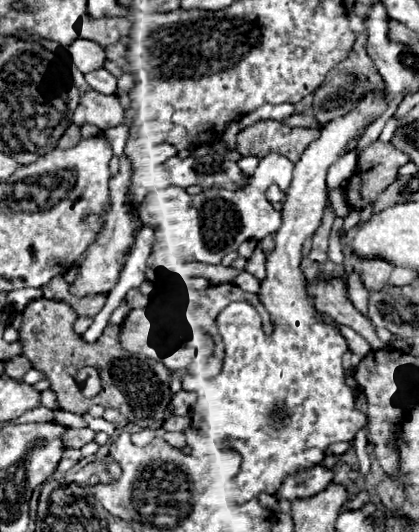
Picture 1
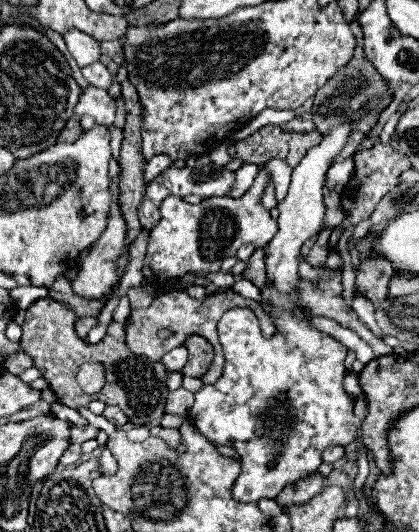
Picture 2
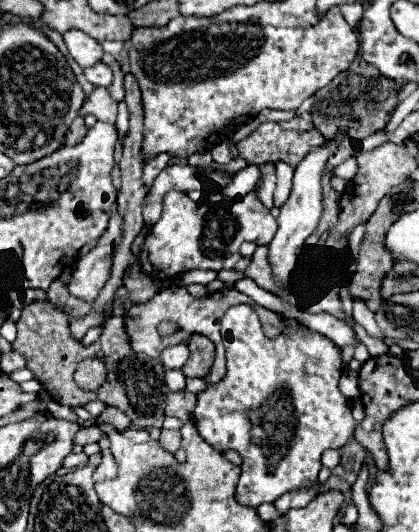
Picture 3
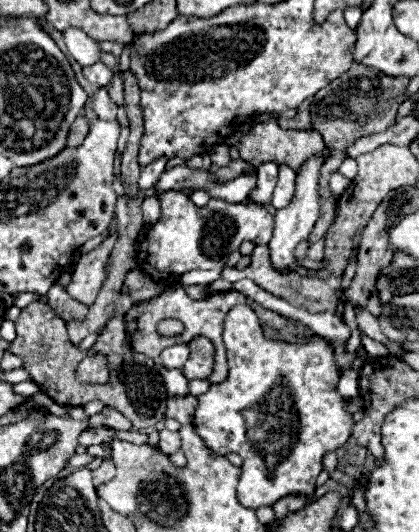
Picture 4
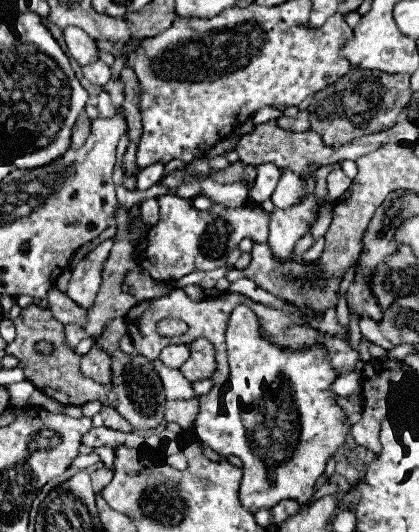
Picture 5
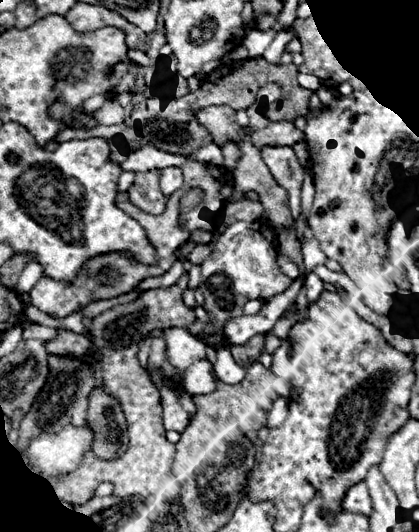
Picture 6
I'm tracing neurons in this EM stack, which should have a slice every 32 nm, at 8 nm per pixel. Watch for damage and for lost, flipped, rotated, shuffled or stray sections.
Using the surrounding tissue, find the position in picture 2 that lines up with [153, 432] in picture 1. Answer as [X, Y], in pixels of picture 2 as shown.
[151, 427]

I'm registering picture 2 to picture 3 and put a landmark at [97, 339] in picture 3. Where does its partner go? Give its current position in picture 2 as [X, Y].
[100, 342]

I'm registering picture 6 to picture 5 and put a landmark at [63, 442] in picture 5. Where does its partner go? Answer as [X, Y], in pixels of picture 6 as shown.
[189, 40]

